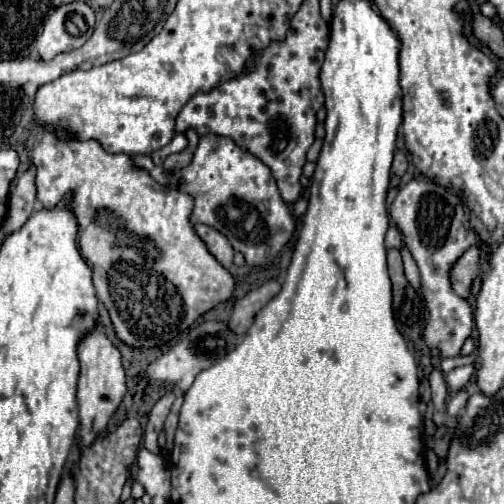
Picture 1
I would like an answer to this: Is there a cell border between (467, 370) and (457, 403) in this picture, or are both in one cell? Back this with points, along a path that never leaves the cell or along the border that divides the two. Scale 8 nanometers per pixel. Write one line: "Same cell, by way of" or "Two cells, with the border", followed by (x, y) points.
Two cells, with the border (450, 396), (456, 395), (458, 392), (460, 392), (460, 390), (468, 388)

